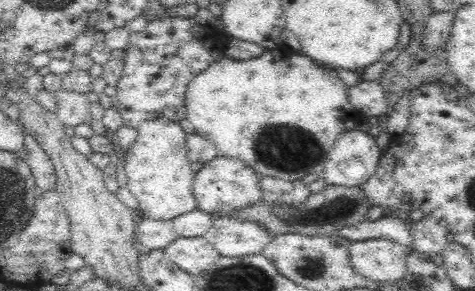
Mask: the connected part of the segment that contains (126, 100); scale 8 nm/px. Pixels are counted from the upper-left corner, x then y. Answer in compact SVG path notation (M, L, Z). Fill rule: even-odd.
M164 16L148 21L143 31L131 32L128 45L125 47L125 64L122 77L117 83L117 95L114 103L120 110L127 127L136 128L141 122L164 116L172 122L179 123L187 116L185 93L189 83L208 66L222 58L222 45L216 41L214 49L206 49L204 39L208 31L200 27L193 18L176 18Z

